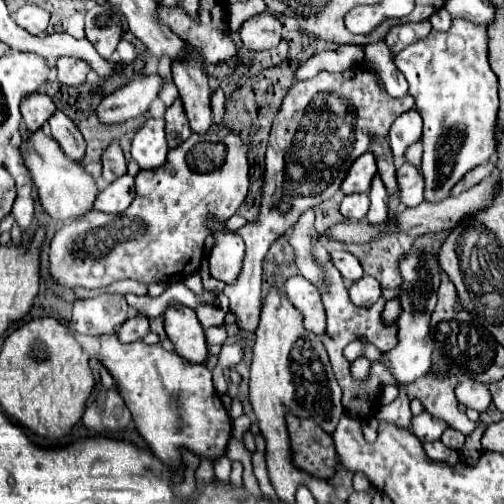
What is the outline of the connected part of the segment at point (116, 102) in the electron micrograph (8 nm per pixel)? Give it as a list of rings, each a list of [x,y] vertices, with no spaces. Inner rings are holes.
[[[147,75],[125,83],[111,95],[105,95],[95,109],[99,123],[117,125],[147,113],[149,103],[159,95],[161,85],[163,79],[159,75]]]

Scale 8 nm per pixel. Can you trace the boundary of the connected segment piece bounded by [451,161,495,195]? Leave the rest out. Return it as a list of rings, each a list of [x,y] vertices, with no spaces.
[[[489,161],[489,163],[485,163],[485,165],[479,165],[479,167],[471,169],[471,171],[469,171],[469,173],[451,189],[451,195],[459,195],[459,193],[471,189],[473,185],[477,185],[479,181],[483,181],[485,177],[489,177],[491,171],[493,171],[493,167],[495,167],[495,165]]]

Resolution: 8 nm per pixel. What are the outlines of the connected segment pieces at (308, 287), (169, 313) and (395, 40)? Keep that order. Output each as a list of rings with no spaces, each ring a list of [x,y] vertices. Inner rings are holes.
[[[295,275],[285,281],[285,291],[289,301],[303,313],[305,329],[321,335],[325,331],[325,309],[315,285],[305,277]]]
[[[171,305],[171,309],[165,309],[163,319],[167,337],[173,341],[177,353],[193,363],[203,363],[207,357],[205,331],[195,311],[185,305]]]
[[[421,21],[421,23],[405,23],[399,27],[393,27],[389,31],[389,35],[385,37],[385,43],[391,47],[393,53],[403,51],[407,45],[427,37],[431,31],[431,23],[429,21]]]

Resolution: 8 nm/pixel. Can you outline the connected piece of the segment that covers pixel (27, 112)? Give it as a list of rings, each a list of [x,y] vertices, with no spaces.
[[[33,93],[23,97],[21,101],[21,115],[27,129],[33,133],[41,129],[41,125],[55,113],[55,103],[45,93]]]

